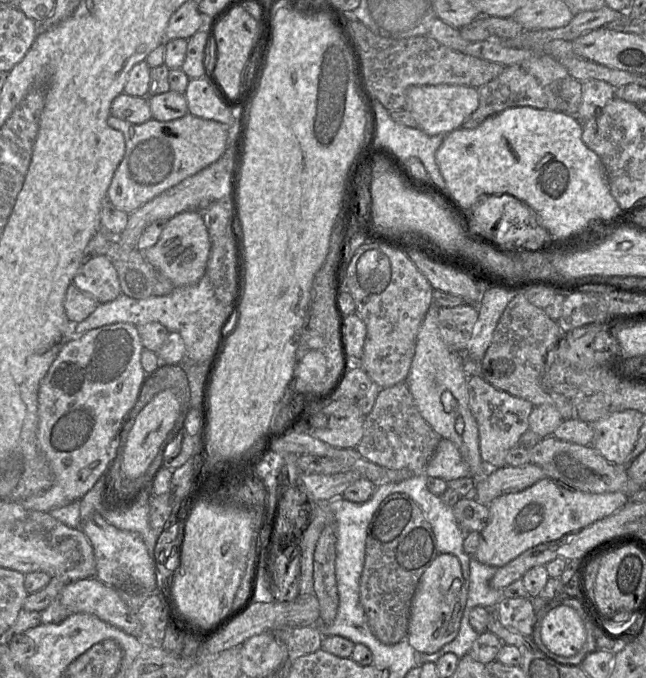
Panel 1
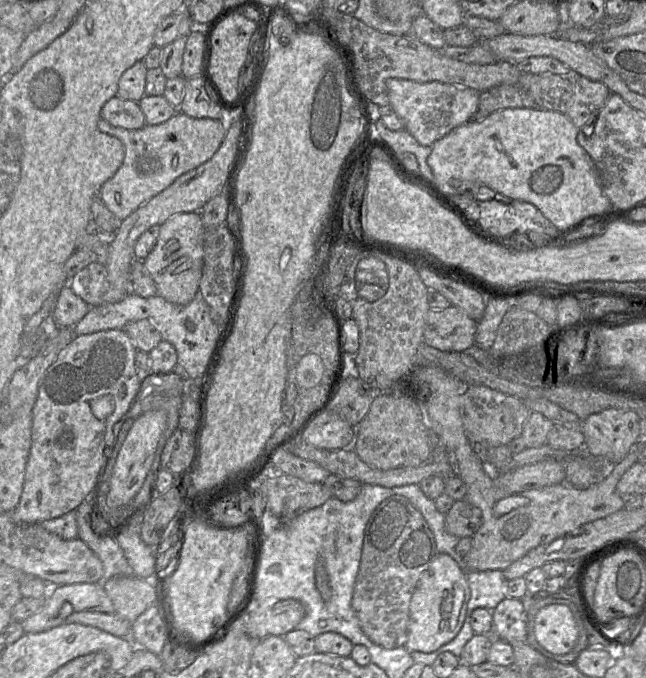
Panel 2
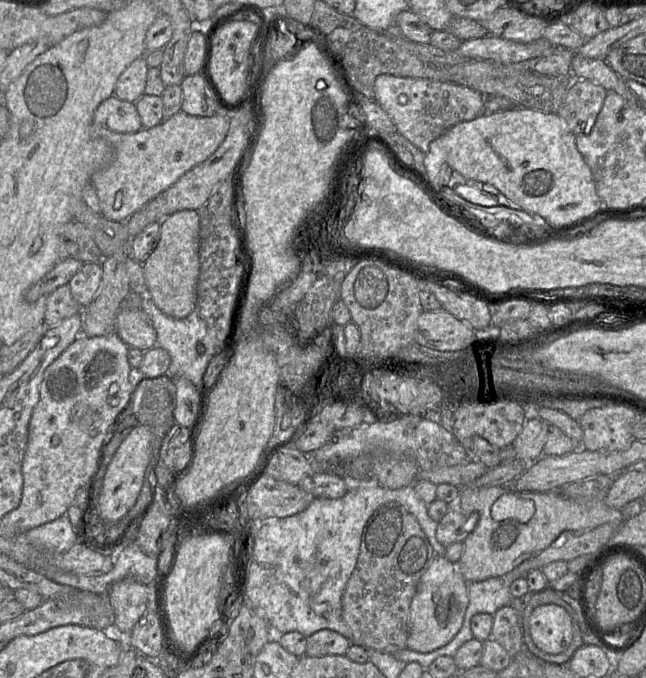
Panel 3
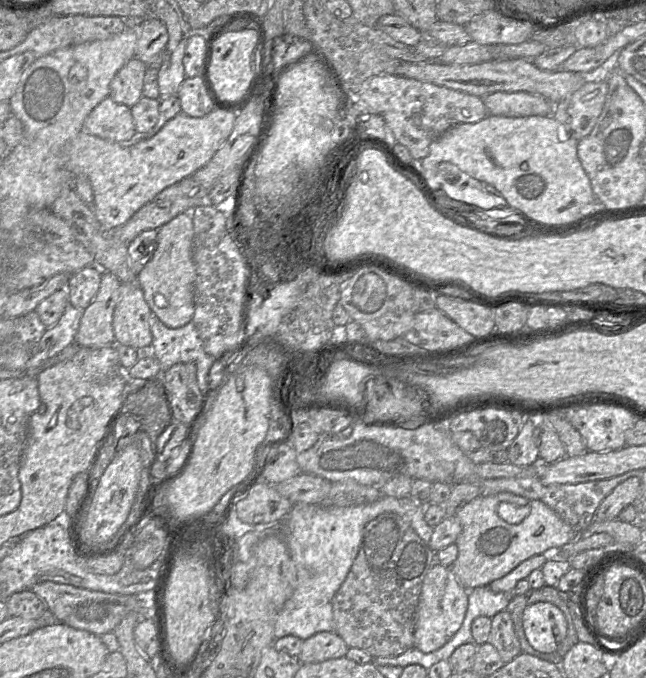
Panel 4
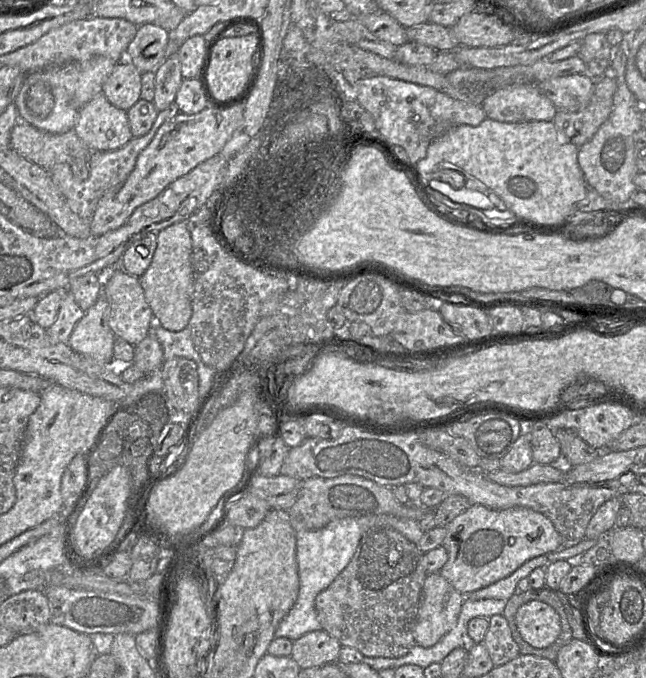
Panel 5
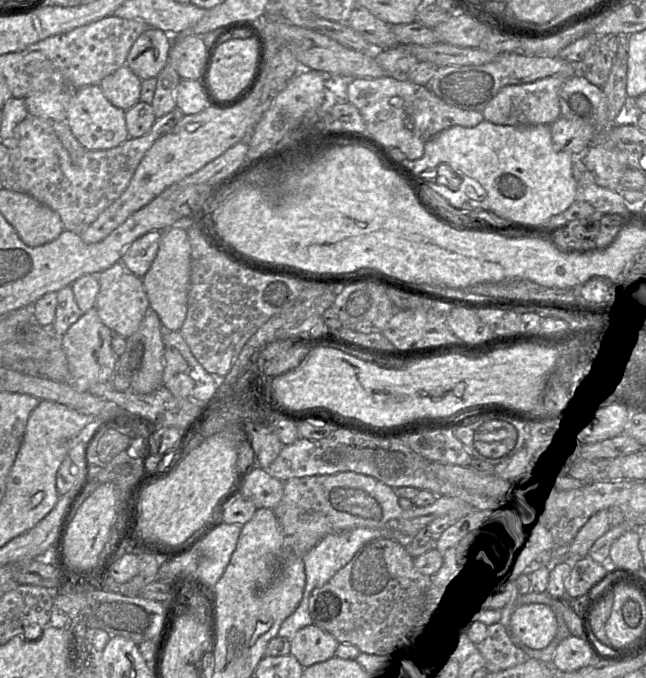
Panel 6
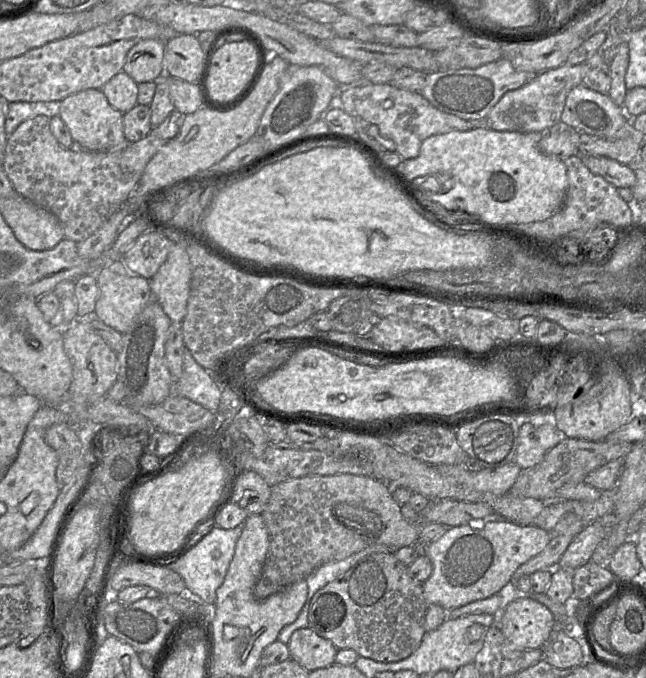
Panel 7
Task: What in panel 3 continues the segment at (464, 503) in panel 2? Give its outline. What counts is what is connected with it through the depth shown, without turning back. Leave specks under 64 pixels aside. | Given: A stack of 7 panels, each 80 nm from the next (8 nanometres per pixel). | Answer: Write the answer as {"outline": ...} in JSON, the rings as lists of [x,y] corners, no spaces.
{"outline":[[[450,507],[447,514],[438,523],[436,538],[444,546],[463,542],[475,528],[477,521],[477,513],[467,516],[458,508]]]}

